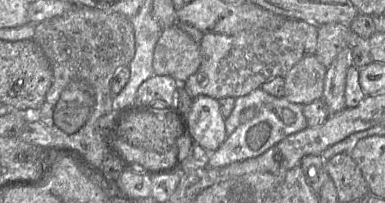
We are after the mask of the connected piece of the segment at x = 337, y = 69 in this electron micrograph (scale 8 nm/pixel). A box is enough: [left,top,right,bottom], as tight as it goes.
[322,47,352,116]

